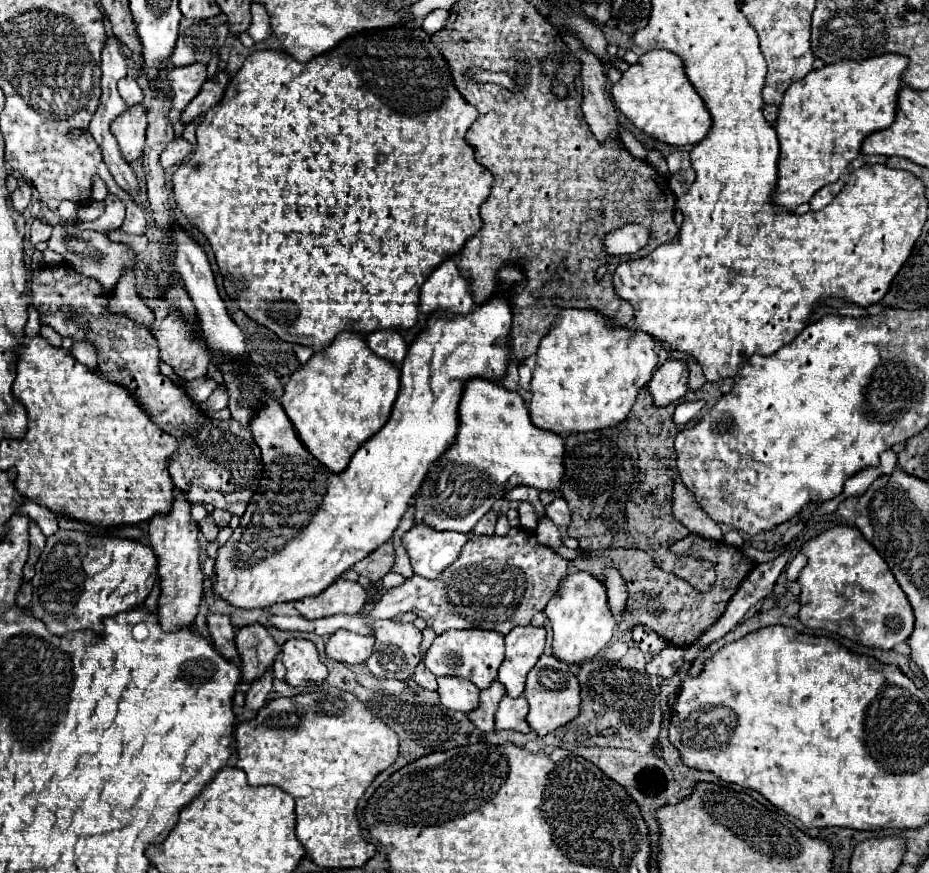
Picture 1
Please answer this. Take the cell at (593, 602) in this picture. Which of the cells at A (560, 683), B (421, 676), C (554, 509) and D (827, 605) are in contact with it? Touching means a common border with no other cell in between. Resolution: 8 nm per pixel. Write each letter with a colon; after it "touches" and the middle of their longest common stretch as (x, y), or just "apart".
A: touches (562, 660)
B: apart
C: apart
D: apart

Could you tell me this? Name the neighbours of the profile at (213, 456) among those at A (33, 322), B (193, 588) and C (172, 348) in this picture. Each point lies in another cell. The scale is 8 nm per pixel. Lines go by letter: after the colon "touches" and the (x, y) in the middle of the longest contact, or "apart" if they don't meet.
A: touches (37, 311)
B: touches (185, 494)
C: touches (157, 345)

